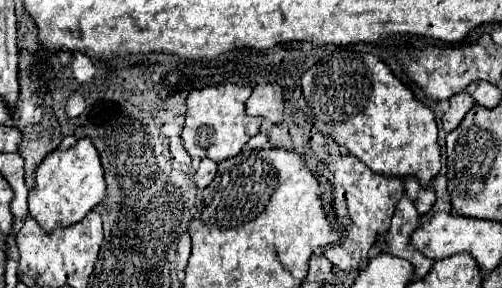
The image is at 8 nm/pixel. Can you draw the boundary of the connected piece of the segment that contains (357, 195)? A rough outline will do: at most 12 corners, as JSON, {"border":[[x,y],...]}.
{"border":[[331,154],[315,174],[333,186],[343,242],[325,252],[361,270],[391,226],[403,178]]}

